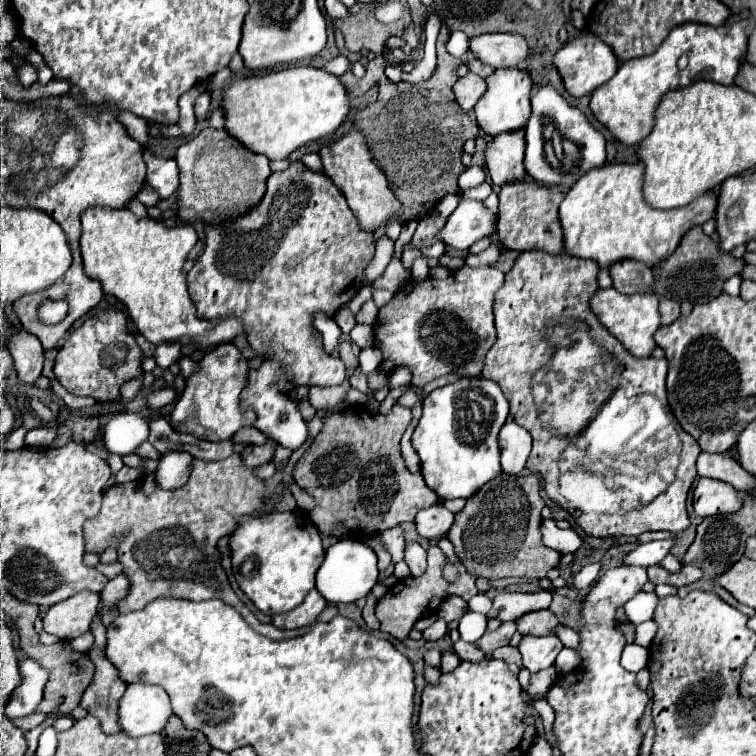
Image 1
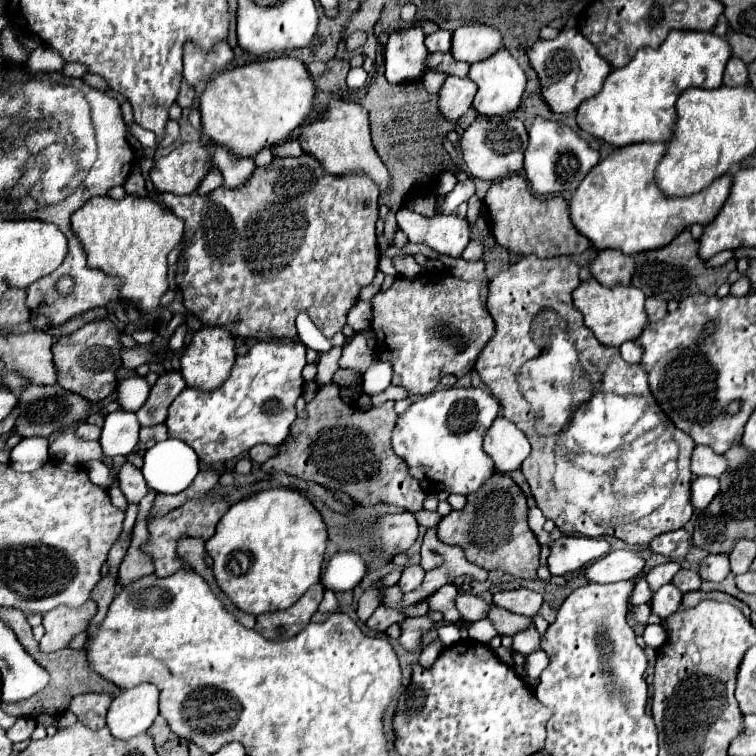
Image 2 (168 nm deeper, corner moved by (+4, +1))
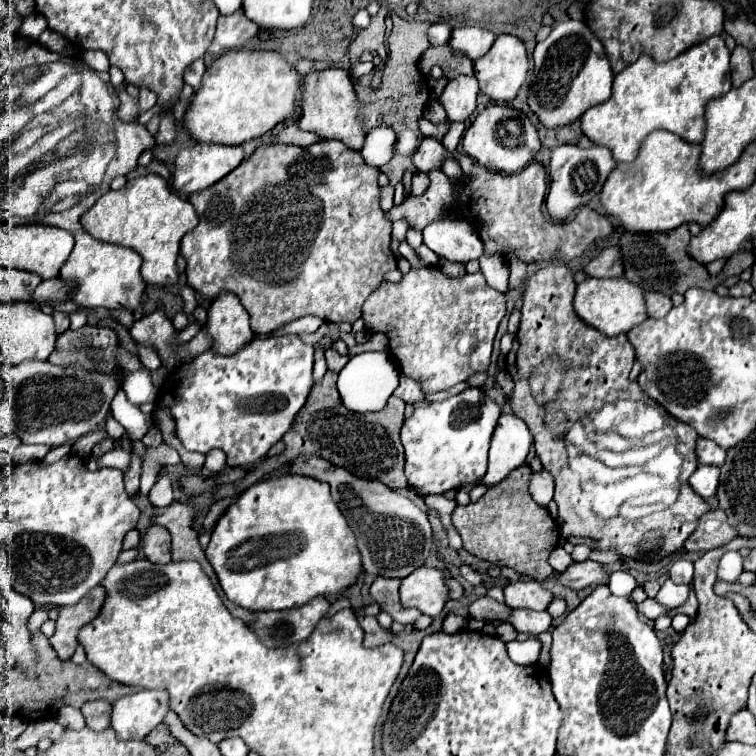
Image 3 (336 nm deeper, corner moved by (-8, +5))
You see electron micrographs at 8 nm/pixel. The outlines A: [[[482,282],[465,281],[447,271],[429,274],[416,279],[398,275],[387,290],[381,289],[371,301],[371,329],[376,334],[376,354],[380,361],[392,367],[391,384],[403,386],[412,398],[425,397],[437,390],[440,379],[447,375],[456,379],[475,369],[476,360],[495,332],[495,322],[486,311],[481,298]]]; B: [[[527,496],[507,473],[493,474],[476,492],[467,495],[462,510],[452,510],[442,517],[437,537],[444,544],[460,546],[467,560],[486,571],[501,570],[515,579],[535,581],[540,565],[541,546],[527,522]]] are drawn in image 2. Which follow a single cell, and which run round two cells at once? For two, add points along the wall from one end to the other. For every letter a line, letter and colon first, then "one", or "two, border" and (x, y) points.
A: one
B: one

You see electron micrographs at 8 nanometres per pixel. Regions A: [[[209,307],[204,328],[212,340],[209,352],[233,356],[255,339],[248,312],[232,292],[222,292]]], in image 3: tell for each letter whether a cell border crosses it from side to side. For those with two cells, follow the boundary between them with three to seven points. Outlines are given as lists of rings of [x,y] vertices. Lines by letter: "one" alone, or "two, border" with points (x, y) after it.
A: one

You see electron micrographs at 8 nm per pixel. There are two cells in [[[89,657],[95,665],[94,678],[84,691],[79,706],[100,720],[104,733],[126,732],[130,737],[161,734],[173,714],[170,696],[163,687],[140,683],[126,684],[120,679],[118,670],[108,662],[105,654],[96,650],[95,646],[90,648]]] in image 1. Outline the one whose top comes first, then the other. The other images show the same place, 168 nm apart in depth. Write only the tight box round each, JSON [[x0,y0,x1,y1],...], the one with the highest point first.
[[79,646,127,733],[119,684,172,737]]

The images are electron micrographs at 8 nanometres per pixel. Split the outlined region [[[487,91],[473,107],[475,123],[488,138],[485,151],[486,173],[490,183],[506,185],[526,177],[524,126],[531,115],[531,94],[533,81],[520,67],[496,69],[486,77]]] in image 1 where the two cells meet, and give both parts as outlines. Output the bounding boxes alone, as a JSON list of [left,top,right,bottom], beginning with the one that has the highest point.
[[473,67,534,139],[485,132,526,185]]

